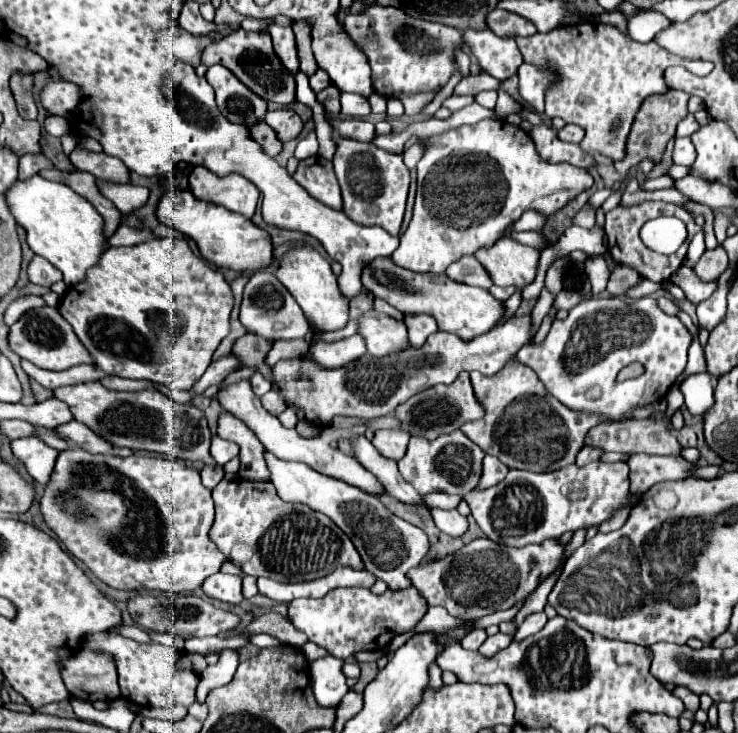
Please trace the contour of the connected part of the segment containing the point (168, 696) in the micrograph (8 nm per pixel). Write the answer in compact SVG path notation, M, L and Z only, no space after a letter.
M88 633L84 639L84 647L92 651L106 651L116 665L120 693L124 699L140 705L140 707L176 707L176 705L192 705L196 701L196 687L200 675L188 669L180 669L182 651L168 645L156 643L136 643L122 635L114 633Z

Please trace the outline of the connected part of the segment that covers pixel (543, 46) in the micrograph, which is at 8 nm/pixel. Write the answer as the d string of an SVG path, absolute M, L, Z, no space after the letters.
M590 21L556 27L548 33L536 33L530 37L516 37L516 41L520 41L520 53L526 63L550 65L562 77L546 93L546 115L562 117L566 123L580 125L586 131L586 137L580 143L584 151L590 155L602 153L614 161L624 157L626 137L642 101L648 95L670 91L664 81L664 71L668 67L684 65L696 75L708 75L714 69L712 63L682 59L654 41L638 43L616 27Z

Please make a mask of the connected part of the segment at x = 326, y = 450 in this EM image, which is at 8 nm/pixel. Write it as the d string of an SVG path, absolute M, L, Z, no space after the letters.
M242 379L242 381L238 381L238 383L224 383L224 385L220 385L216 399L218 399L218 403L222 405L222 409L226 409L228 413L232 413L232 415L238 417L240 421L244 421L244 423L248 425L248 429L252 429L254 435L260 439L260 443L262 443L270 453L274 453L276 457L280 457L280 459L284 459L284 461L300 461L300 463L306 463L306 465L312 467L314 471L318 471L318 473L322 473L322 475L328 475L328 477L336 477L336 479L344 481L344 483L348 483L348 485L352 485L352 487L358 487L360 491L364 491L364 493L368 493L368 495L376 495L376 497L386 495L386 489L378 483L378 479L376 479L368 469L364 469L354 457L348 457L348 455L344 455L340 449L334 449L334 447L330 445L332 441L336 441L340 438L351 439L364 435L367 430L365 425L357 425L346 429L324 427L322 433L316 435L316 437L310 437L310 439L308 439L308 437L302 437L302 435L298 435L296 429L286 429L286 427L278 421L278 417L270 415L270 413L262 407L262 403L260 403L260 399L254 395L252 385L250 385L248 379Z

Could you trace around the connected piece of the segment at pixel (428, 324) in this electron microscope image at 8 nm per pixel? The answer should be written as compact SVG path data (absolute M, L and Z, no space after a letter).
M404 315L404 323L408 327L408 341L412 345L424 345L428 335L436 333L436 321L430 315Z

